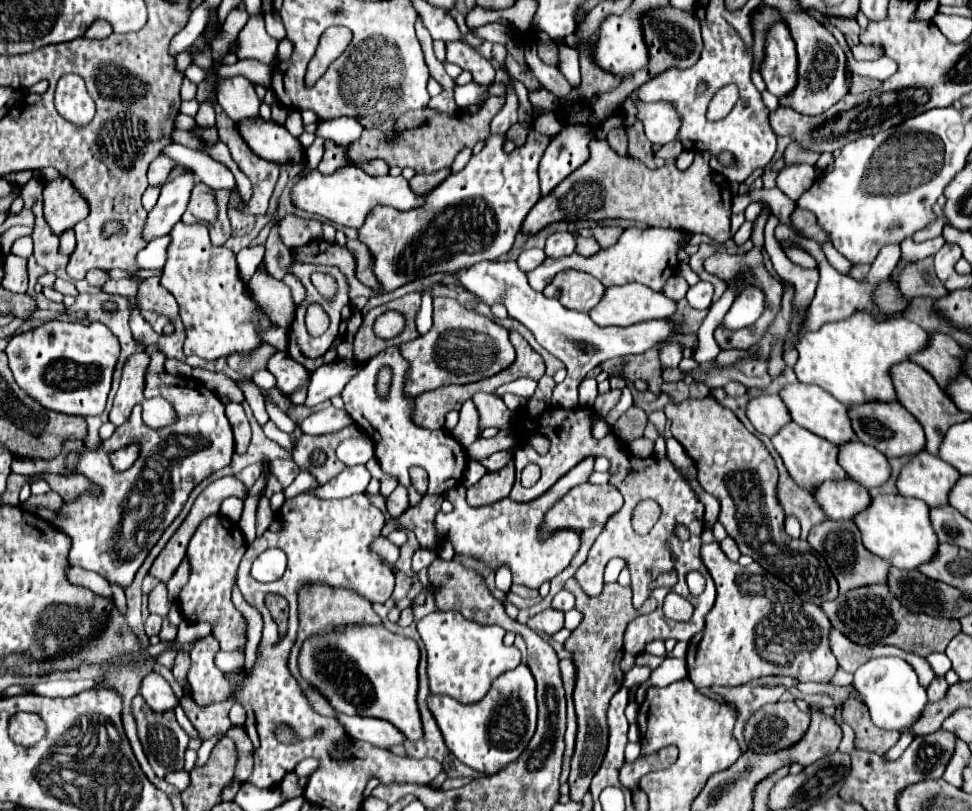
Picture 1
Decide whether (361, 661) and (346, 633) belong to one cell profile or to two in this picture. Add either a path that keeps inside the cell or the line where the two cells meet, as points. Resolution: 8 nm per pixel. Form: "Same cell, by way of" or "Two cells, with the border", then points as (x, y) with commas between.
Same cell, by way of (353, 648)

